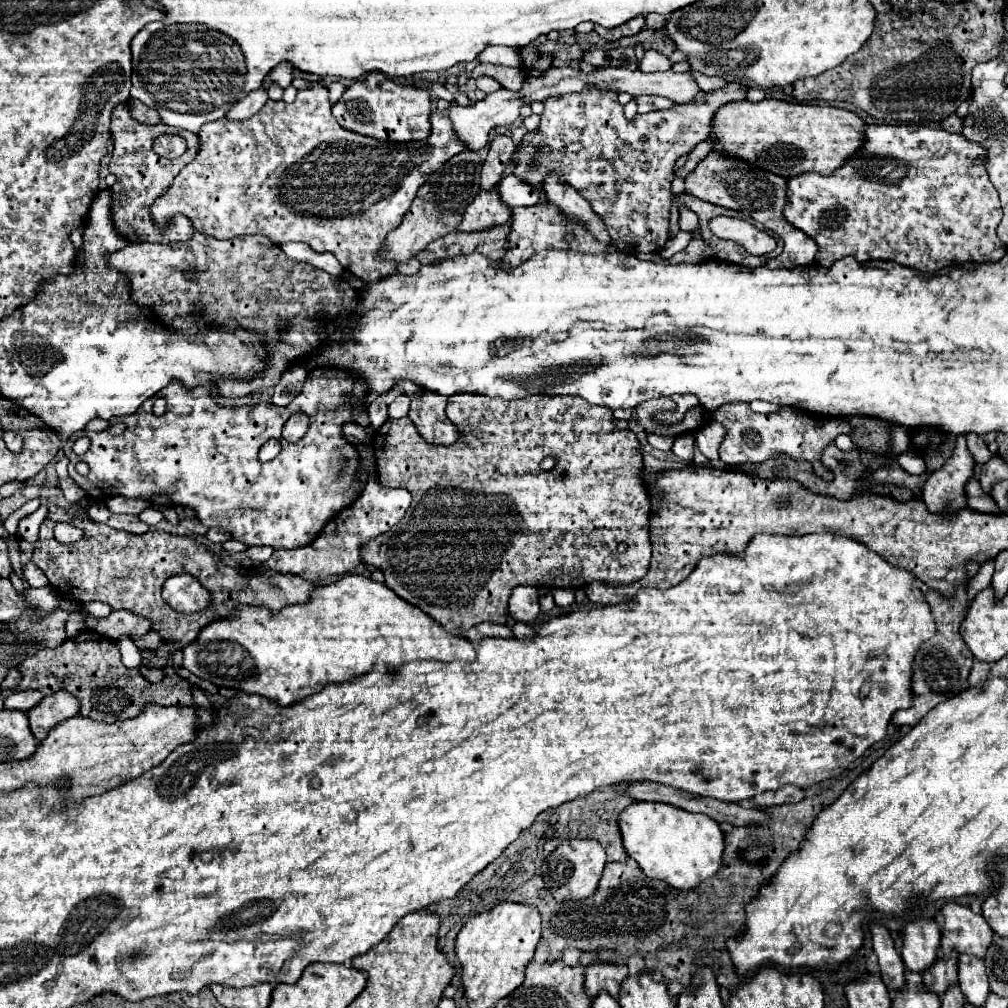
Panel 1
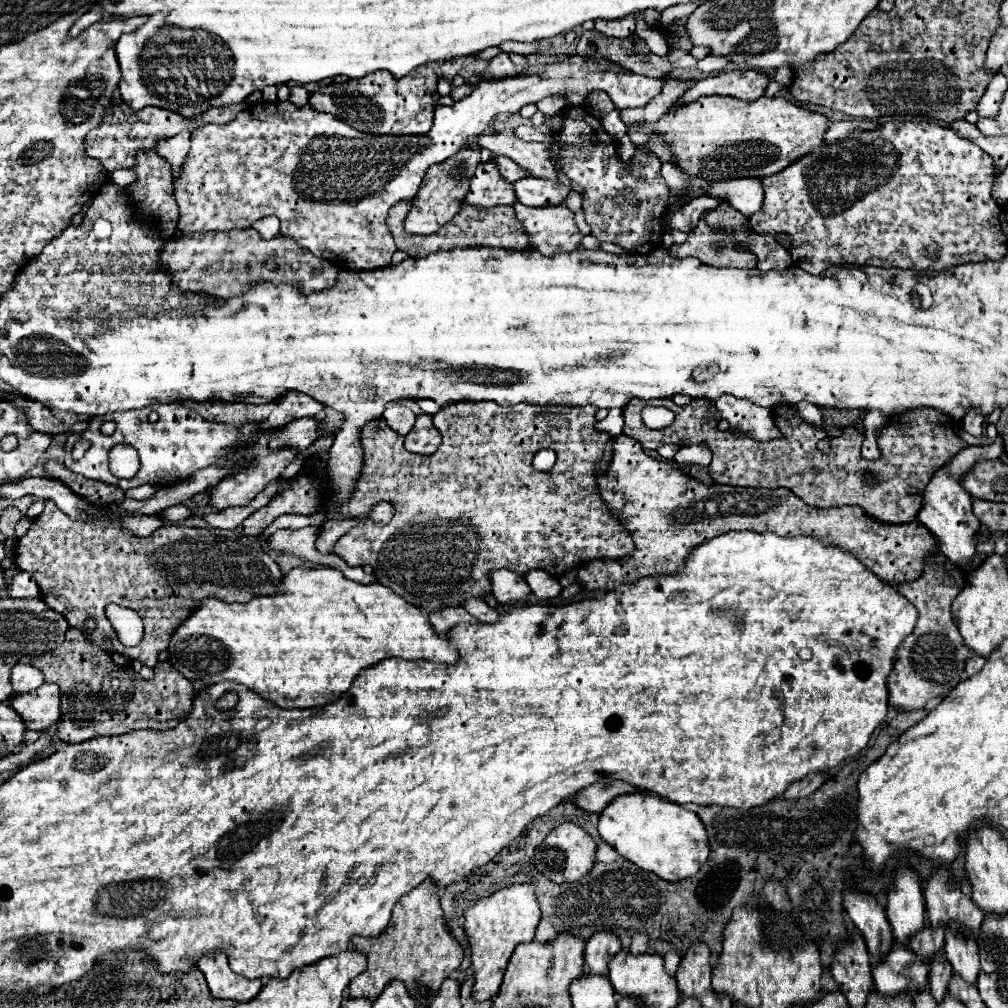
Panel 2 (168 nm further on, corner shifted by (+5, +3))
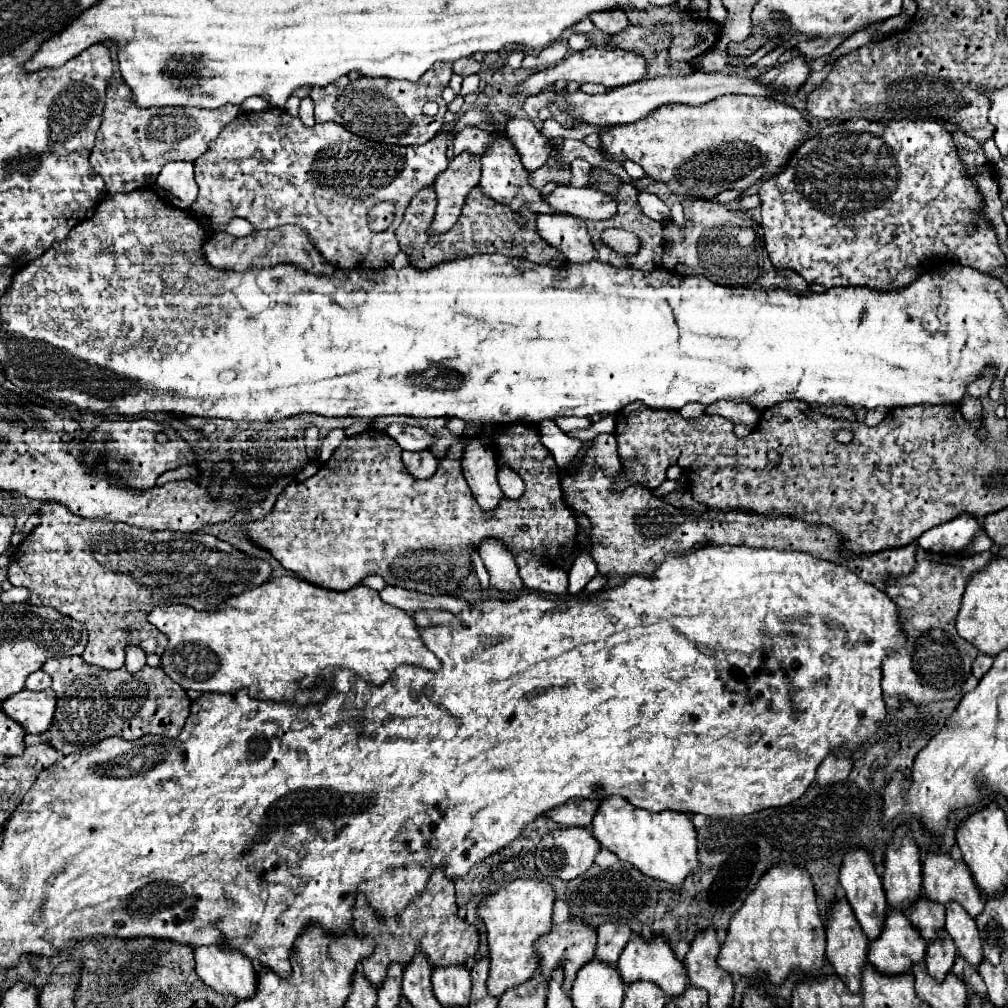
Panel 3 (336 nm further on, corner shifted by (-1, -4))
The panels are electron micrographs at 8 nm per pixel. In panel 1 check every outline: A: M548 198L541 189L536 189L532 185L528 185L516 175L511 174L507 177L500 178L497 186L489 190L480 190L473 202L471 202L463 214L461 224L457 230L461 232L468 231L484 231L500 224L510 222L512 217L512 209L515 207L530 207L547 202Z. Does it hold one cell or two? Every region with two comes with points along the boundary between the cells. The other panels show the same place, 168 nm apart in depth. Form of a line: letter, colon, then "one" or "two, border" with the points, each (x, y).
A: two, border (496, 187), (499, 197), (511, 210)

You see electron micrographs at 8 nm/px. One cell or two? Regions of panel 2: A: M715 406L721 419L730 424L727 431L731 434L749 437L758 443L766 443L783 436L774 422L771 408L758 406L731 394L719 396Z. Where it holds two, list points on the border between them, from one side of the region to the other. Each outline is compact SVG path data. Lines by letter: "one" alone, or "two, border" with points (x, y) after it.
A: one

